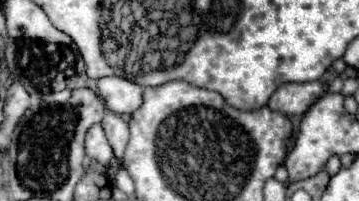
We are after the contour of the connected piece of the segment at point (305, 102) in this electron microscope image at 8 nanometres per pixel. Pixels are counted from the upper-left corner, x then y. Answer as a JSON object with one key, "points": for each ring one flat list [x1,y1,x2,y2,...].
{"points":[[303,82,303,84,283,84,269,98,269,108,283,112,285,116,303,116,309,106,323,96,321,82]]}

